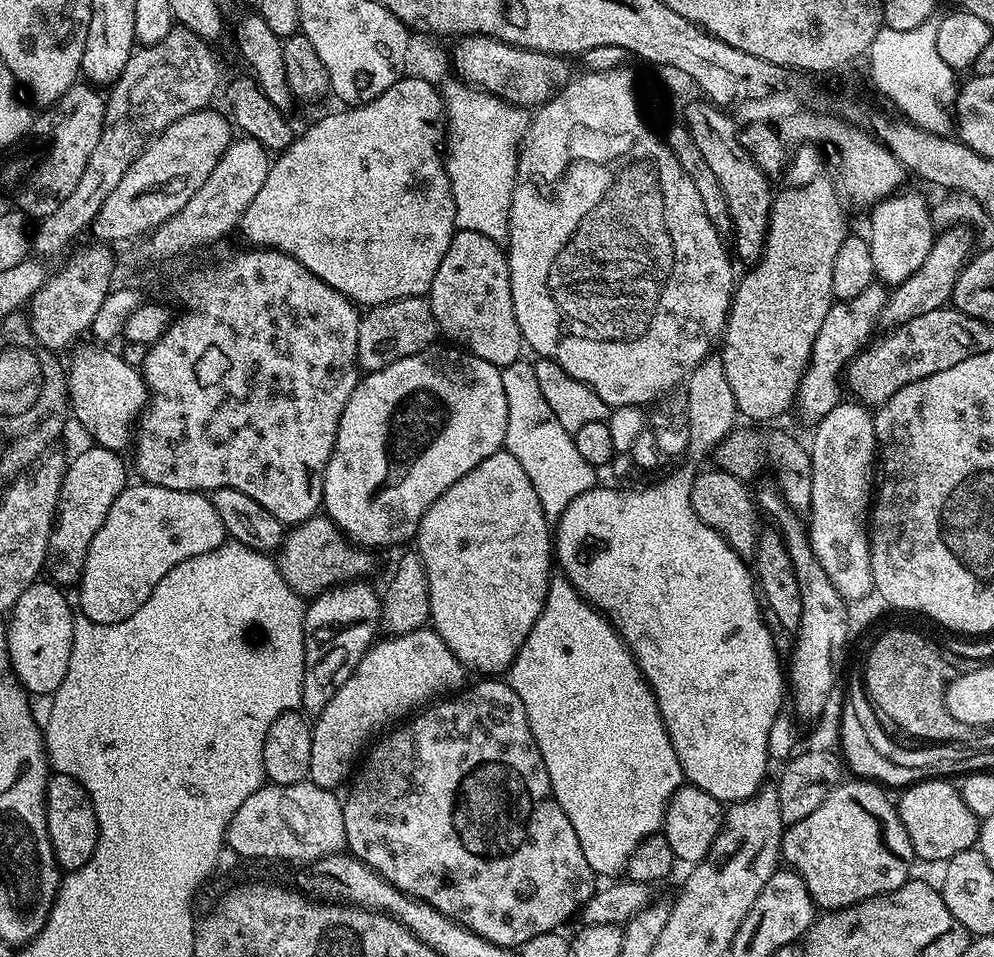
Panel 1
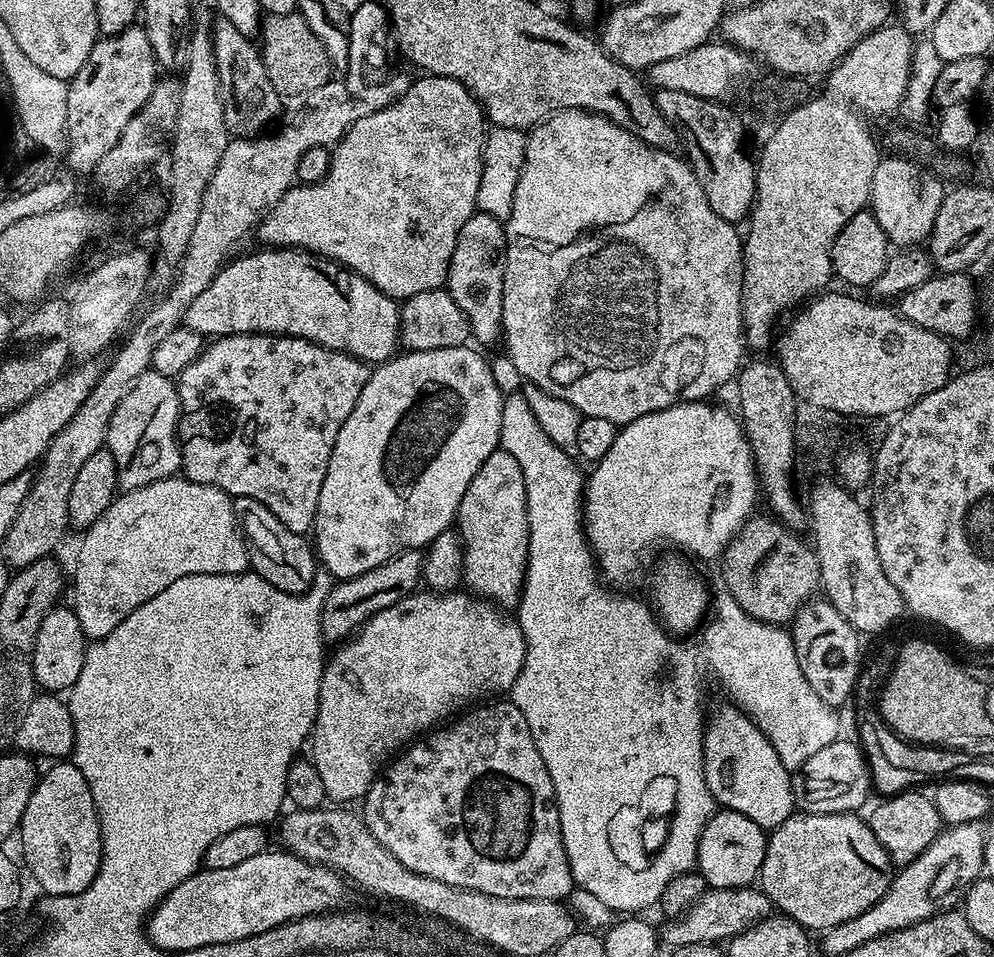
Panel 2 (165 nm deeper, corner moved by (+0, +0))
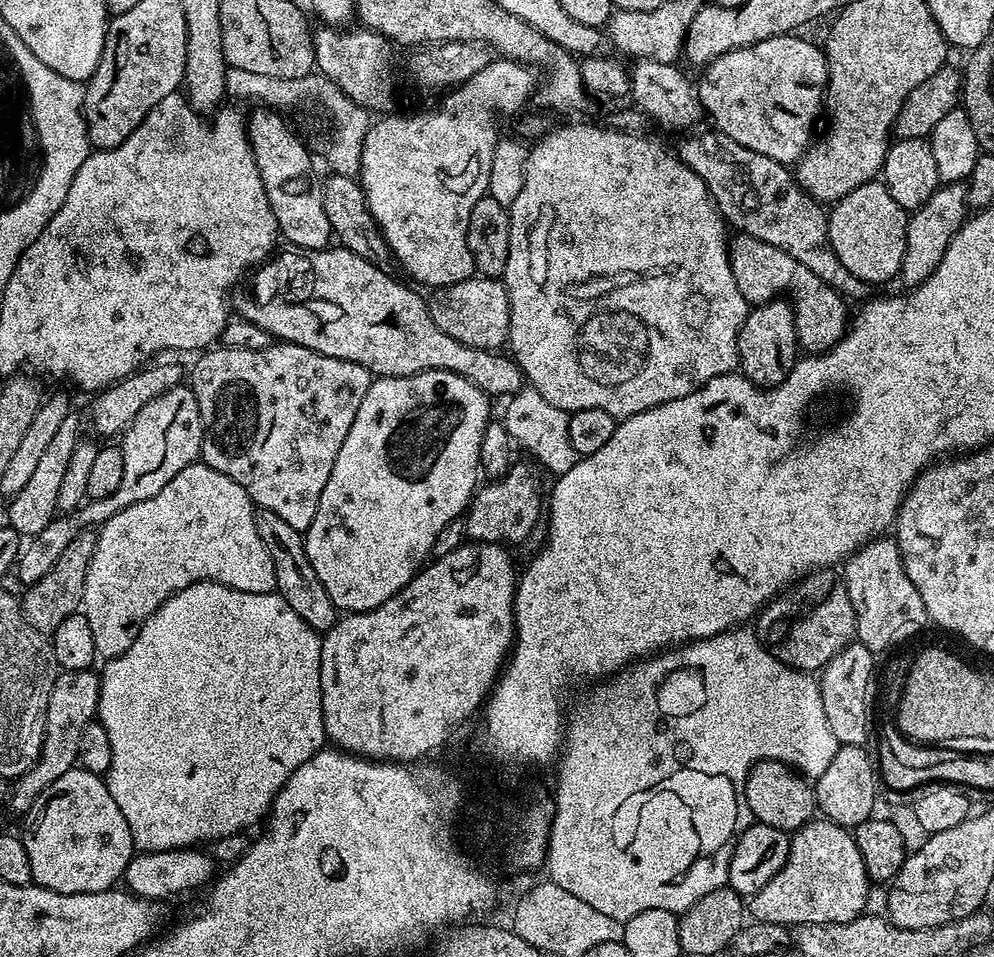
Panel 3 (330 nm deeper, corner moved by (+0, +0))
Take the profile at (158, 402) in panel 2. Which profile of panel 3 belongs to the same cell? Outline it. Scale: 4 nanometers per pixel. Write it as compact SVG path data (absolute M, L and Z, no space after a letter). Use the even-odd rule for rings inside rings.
M191 387L172 388L146 402L146 406L138 410L136 417L124 429L118 446L122 450L122 482L118 490L114 490L110 498L88 500L75 511L57 515L45 528L38 530L38 534L23 545L14 565L14 576L21 580L21 585L27 586L38 582L38 578L46 578L54 562L58 562L62 550L66 550L78 534L99 529L100 525L114 518L114 514L126 510L126 506L134 506L134 502L154 498L154 494L158 494L158 490L162 490L174 474L197 463L204 446L204 423Z

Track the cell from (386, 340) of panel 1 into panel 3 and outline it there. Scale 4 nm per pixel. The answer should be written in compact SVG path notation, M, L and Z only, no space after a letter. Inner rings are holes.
M474 274L468 280L435 289L431 295L427 297L430 318L434 318L434 323L438 330L442 330L442 334L450 334L450 338L475 348L500 350L507 345L510 298L503 279L488 274Z

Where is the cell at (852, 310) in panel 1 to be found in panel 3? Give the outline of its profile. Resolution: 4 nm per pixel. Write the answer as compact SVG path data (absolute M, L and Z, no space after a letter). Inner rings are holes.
M941 183L931 198L909 215L906 226L906 254L902 254L899 283L908 284L909 289L914 289L926 282L926 278L930 278L934 270L938 270L938 262L942 262L946 246L950 246L954 234L964 225L969 212L967 187L963 183Z

